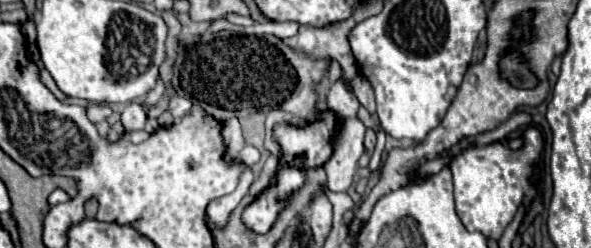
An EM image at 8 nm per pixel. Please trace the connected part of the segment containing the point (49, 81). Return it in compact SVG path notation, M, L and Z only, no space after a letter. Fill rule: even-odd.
M41 68L41 80L43 80L43 84L45 84L45 86L47 86L47 88L49 88L49 90L59 98L59 100L67 100L67 98L69 98L67 94L63 94L63 92L57 88L55 80L51 78L51 74L49 74L45 68Z

